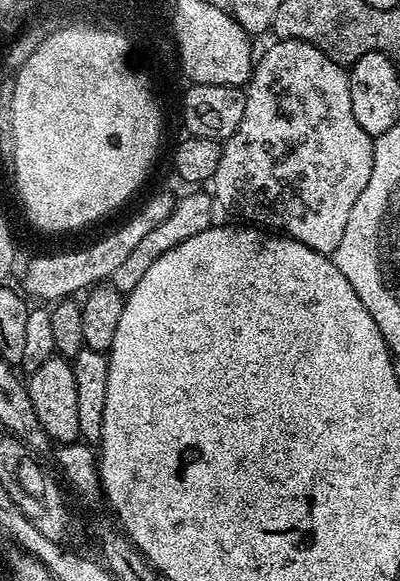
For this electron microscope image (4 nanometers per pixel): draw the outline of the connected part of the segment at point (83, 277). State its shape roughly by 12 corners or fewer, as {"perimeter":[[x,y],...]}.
{"perimeter":[[158,194],[83,250],[32,259],[21,289],[46,304],[113,279],[174,208]]}

